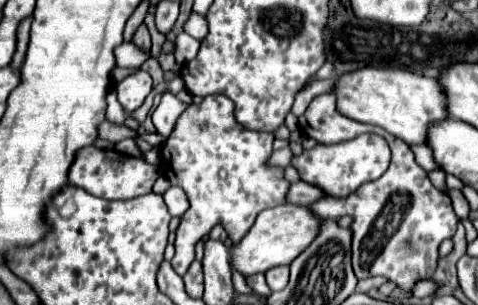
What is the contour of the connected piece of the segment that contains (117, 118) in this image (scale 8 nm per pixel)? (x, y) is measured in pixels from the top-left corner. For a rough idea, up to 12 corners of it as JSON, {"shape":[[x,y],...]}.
{"shape":[[114,89],[108,91],[106,119],[124,125],[126,113],[118,103]]}

